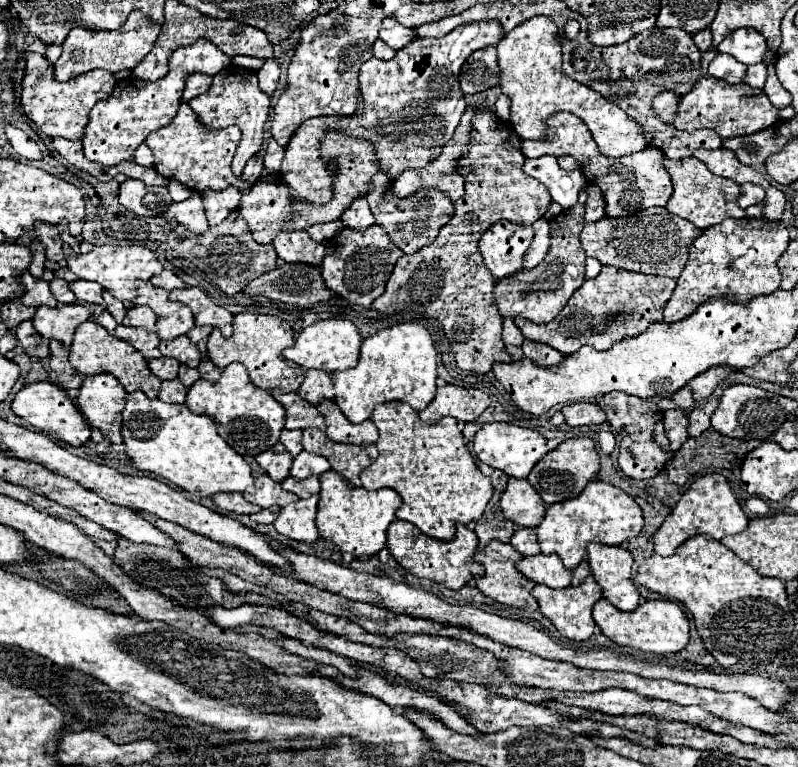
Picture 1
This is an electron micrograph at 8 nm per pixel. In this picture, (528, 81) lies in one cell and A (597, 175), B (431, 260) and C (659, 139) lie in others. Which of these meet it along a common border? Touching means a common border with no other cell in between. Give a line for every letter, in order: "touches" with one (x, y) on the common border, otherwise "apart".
A: touches (589, 131)
B: touches (514, 130)
C: touches (601, 95)

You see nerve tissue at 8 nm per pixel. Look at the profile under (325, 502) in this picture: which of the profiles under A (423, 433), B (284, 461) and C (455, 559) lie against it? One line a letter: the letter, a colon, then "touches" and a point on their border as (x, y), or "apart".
A: touches (391, 489)
B: apart
C: touches (386, 531)

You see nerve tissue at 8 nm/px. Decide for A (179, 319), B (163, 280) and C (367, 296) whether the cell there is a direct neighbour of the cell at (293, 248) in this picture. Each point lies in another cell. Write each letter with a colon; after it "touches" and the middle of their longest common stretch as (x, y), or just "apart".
A: apart
B: apart
C: touches (324, 254)

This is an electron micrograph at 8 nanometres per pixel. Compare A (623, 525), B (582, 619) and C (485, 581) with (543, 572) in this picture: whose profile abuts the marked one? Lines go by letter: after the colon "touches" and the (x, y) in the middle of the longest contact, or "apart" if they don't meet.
A: touches (559, 557)
B: touches (552, 587)
C: touches (522, 573)

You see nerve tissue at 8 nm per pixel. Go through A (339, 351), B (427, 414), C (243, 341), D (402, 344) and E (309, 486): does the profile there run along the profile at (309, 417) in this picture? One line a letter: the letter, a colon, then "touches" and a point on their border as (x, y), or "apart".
A: apart
B: apart
C: touches (283, 390)
D: touches (305, 399)
E: apart

